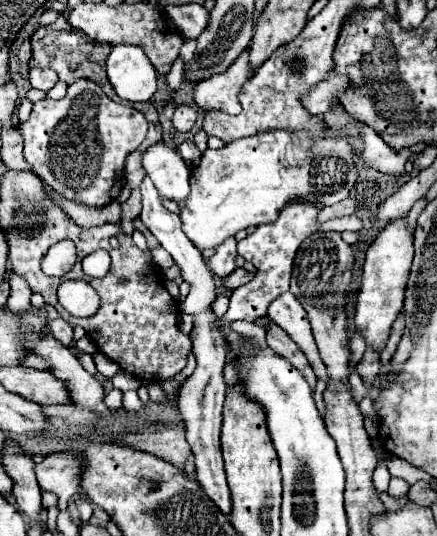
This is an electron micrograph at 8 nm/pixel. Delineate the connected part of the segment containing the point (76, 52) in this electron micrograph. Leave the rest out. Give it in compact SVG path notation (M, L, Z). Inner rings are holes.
M60 16L54 24L50 24L50 26L42 26L42 28L38 28L36 32L34 32L34 36L32 36L32 58L30 58L30 66L34 68L54 68L56 72L58 72L58 76L60 76L60 80L62 82L66 82L66 84L74 84L76 80L80 80L80 78L90 78L90 80L94 80L96 84L100 84L102 86L102 90L114 100L114 102L122 102L118 96L116 96L116 92L114 92L114 88L110 86L110 82L108 82L108 78L106 78L106 58L108 58L108 54L110 54L110 50L112 50L112 46L110 44L90 44L90 42L86 42L86 38L80 38L78 34L74 34L74 28L70 28L70 24L66 22L66 18L64 16ZM72 62L76 62L78 64L78 70L70 70L70 64Z

